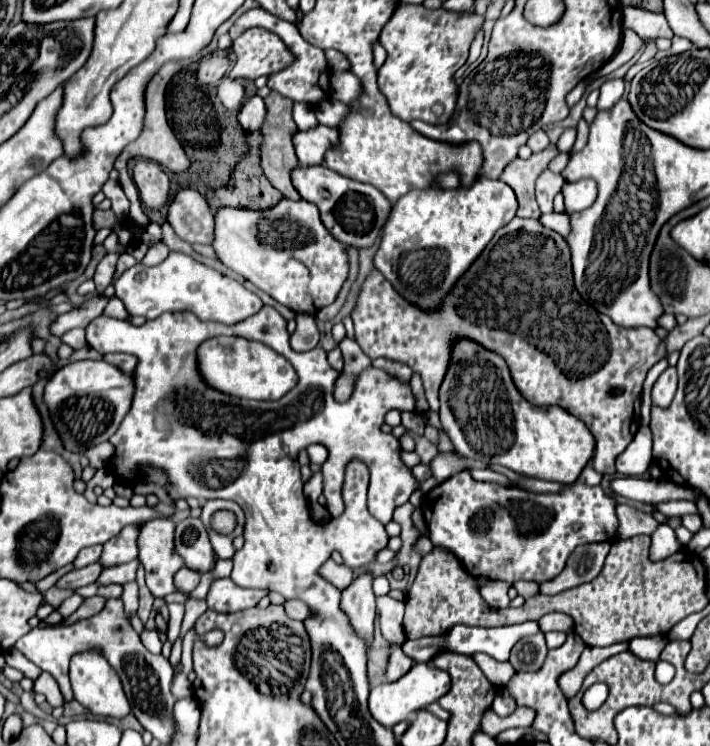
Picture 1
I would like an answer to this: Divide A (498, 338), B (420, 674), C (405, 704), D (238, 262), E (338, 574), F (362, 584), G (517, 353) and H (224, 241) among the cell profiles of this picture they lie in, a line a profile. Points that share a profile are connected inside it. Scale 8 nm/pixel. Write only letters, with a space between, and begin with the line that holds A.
A G
B C
D H
E
F

